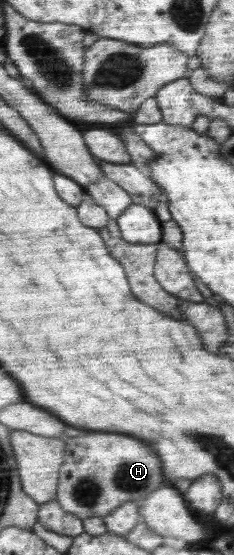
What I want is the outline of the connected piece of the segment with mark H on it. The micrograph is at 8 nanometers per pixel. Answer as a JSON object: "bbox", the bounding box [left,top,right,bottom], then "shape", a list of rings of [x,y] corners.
{"bbox":[56,432,163,520],"shape":[[[109,432],[69,434],[65,440],[64,459],[59,469],[56,501],[63,510],[81,520],[104,517],[126,502],[142,502],[148,494],[163,487],[163,470],[157,454],[143,442]]]}

